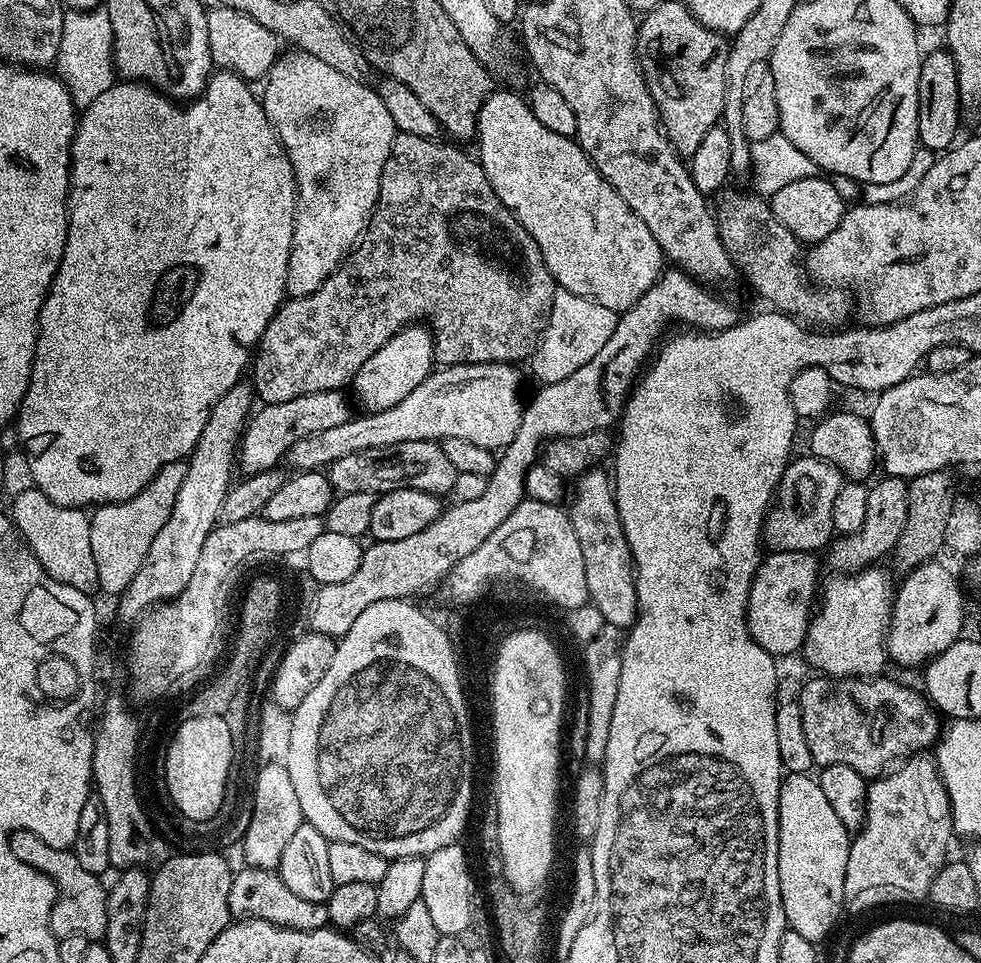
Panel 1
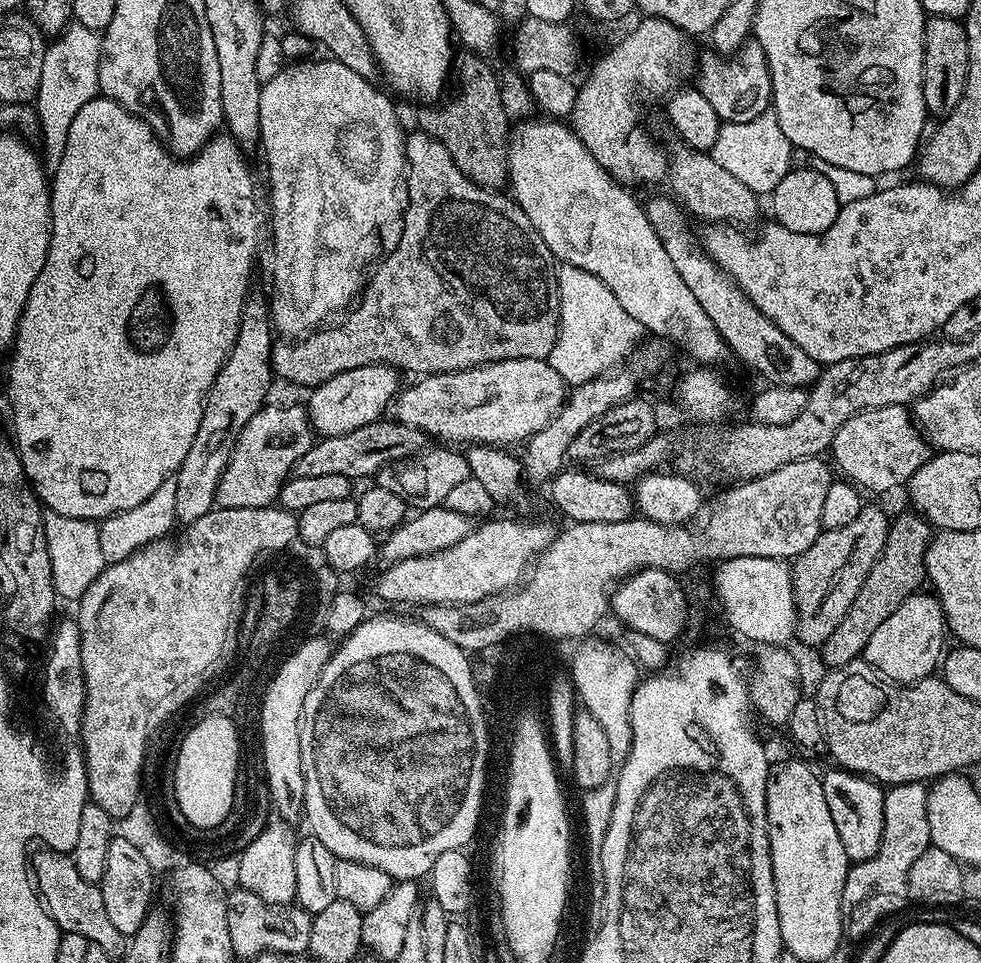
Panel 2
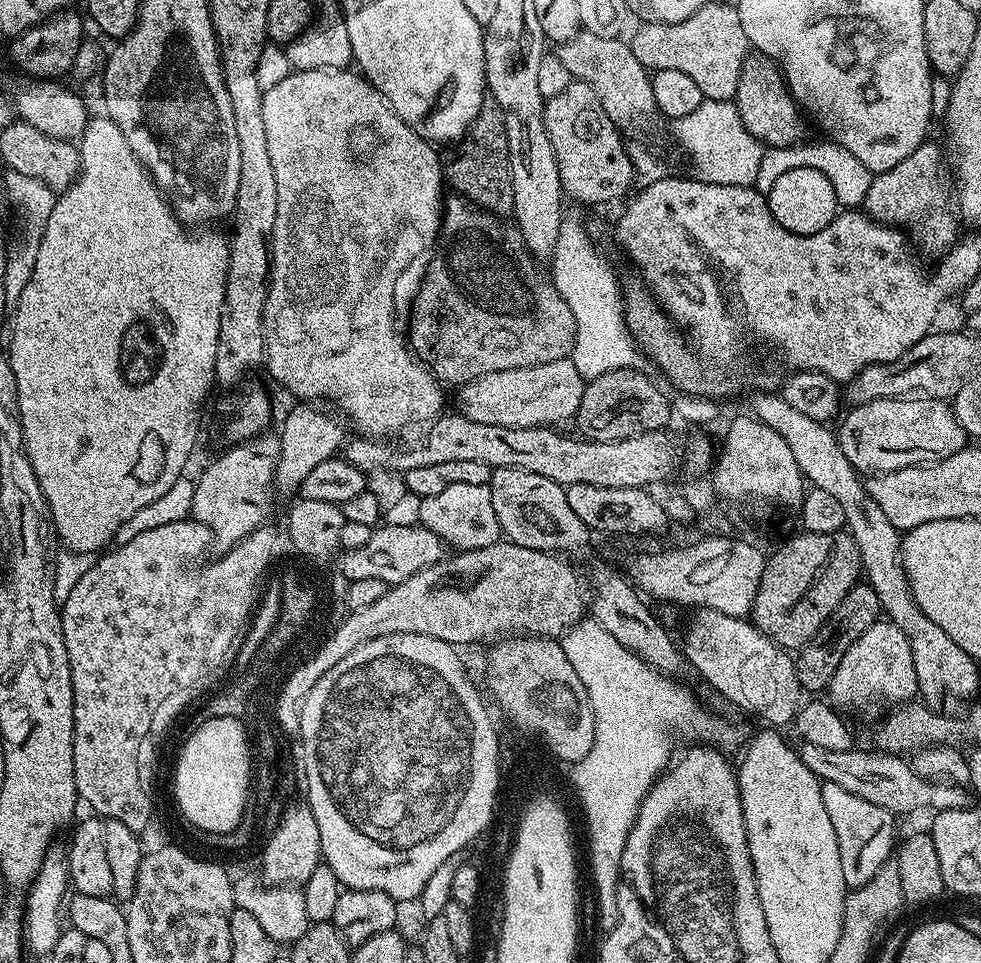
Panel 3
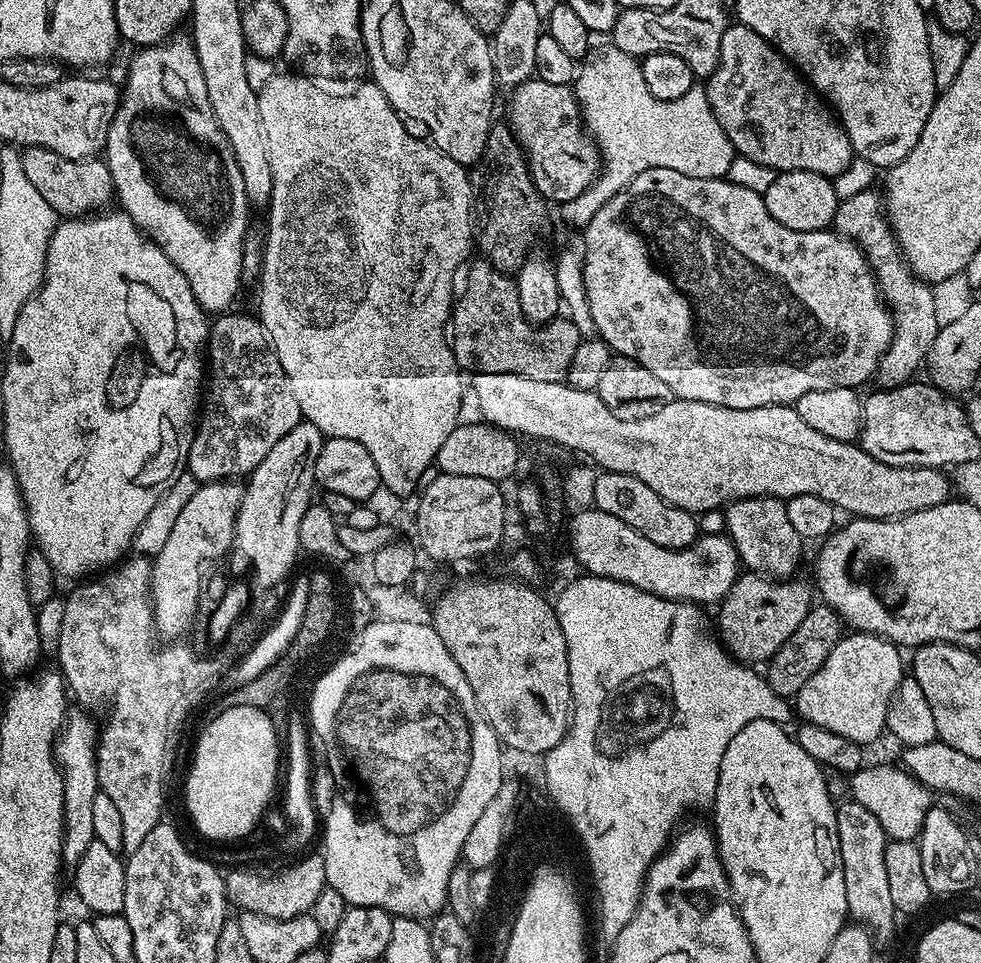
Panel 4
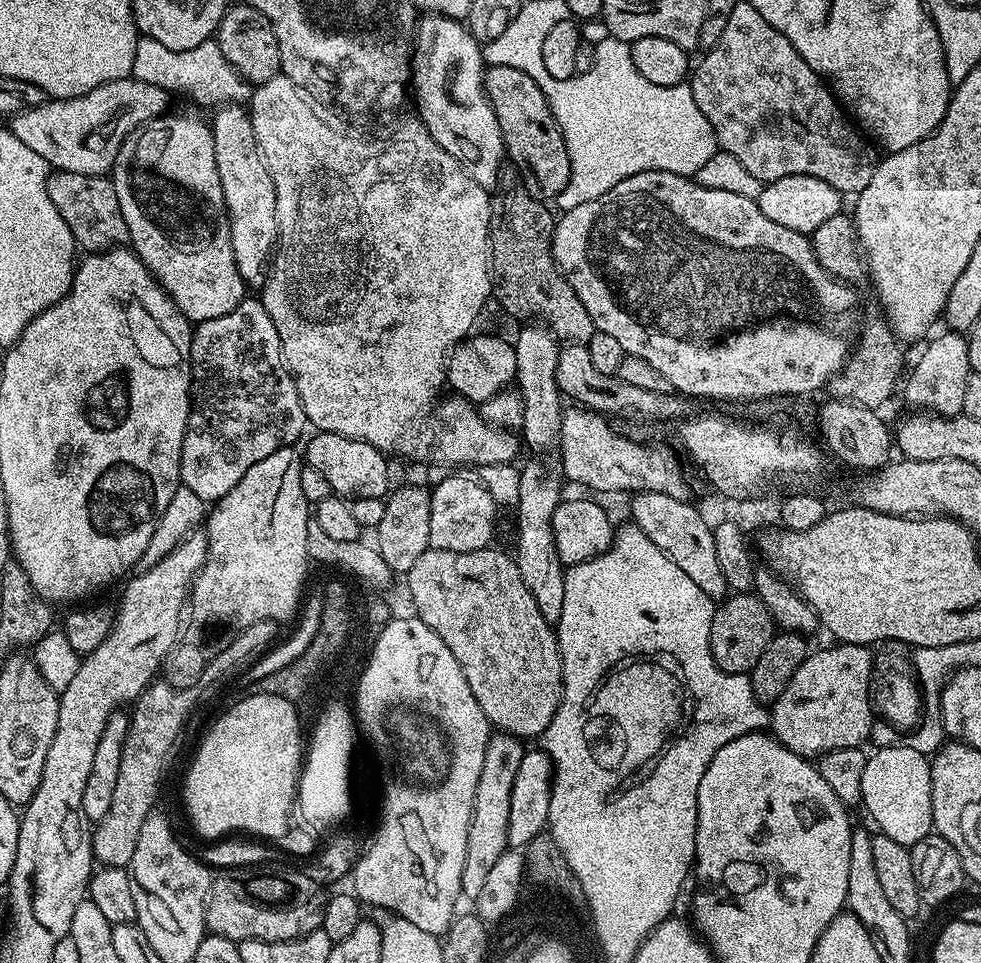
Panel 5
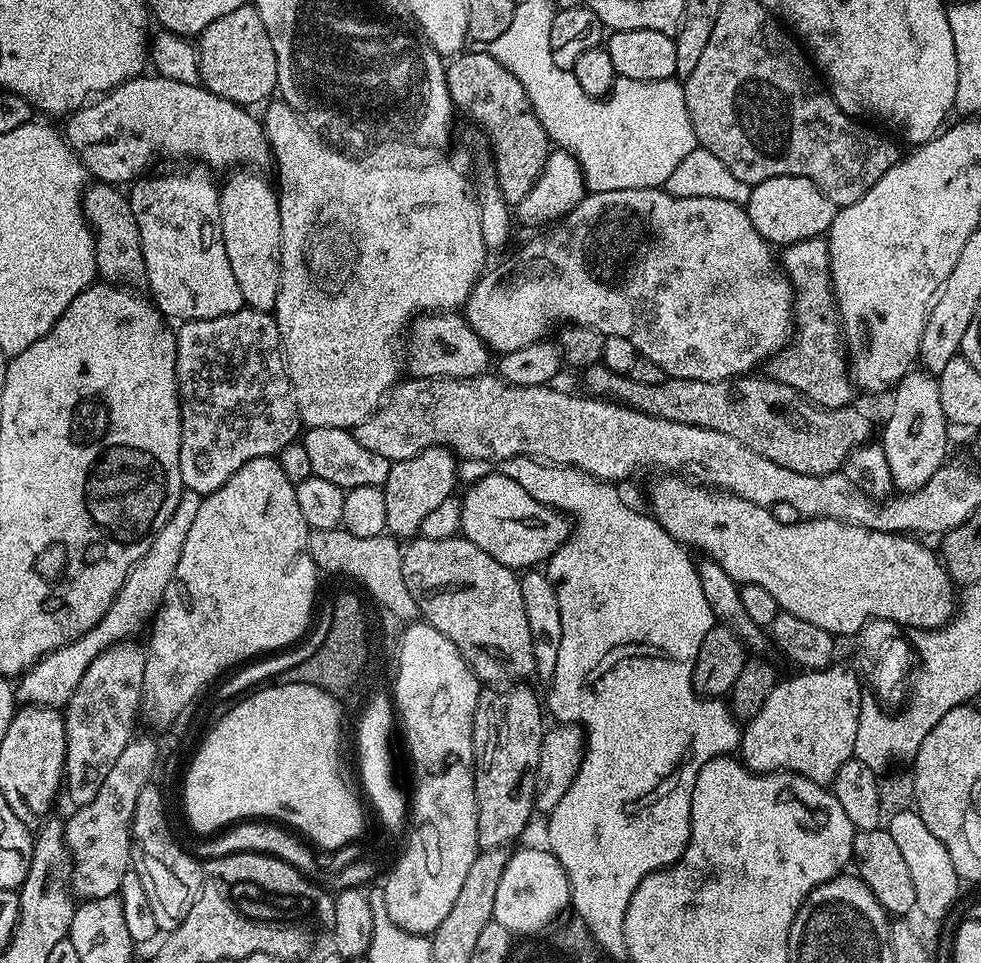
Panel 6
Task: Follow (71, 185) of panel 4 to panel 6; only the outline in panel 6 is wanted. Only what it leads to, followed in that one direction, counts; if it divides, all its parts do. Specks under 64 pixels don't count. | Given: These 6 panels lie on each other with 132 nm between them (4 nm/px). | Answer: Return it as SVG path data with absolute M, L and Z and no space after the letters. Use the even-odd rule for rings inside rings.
M92 182L84 189L82 207L84 219L92 229L92 238L96 241L96 270L99 279L131 286L136 290L143 289L148 279L146 262L142 258L138 222L134 222L134 210L130 210L127 195L115 184Z

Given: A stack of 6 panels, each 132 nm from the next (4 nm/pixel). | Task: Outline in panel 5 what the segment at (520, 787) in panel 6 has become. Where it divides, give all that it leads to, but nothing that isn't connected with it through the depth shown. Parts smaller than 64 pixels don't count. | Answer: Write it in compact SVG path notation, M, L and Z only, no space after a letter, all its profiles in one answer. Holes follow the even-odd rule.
M497 731L489 735L486 758L482 774L476 787L476 801L472 807L470 830L466 834L466 862L462 870L461 893L469 901L475 902L482 894L482 885L490 875L494 862L508 848L508 827L510 826L510 794L514 790L514 774L522 762L526 748L521 737L510 736L507 732Z

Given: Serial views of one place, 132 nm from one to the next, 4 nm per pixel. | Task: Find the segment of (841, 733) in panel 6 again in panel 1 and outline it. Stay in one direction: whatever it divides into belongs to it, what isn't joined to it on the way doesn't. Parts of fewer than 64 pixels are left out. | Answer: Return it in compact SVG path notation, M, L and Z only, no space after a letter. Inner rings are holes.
M934 559L918 566L903 577L904 585L895 589L892 622L888 628L887 659L900 668L919 669L961 639L964 596L960 593L955 574L940 563L939 559Z

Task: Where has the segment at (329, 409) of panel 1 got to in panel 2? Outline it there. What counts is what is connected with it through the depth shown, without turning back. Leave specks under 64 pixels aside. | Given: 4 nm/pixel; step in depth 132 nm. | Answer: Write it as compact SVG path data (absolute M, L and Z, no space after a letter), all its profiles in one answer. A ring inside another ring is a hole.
M265 403L264 407L246 422L238 442L234 446L234 454L230 454L230 462L218 482L216 504L221 508L267 508L275 505L280 498L280 487L292 476L292 468L310 450L314 443L312 423L308 421L307 411L296 404Z

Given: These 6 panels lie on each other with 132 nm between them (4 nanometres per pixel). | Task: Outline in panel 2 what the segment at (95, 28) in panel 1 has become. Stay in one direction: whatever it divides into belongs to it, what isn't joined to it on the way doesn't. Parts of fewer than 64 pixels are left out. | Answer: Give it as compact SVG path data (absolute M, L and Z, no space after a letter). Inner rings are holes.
M72 22L60 36L49 43L44 51L41 81L34 107L37 111L38 130L43 136L42 163L44 172L49 176L54 174L55 167L62 162L66 137L69 134L69 126L74 120L74 114L78 113L90 100L95 99L99 93L98 66L101 62L102 44L99 33Z

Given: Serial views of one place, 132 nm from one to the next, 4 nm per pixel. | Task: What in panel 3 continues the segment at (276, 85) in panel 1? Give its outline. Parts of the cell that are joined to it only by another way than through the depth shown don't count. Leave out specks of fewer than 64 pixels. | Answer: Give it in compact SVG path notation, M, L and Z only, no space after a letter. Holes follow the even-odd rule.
M323 68L322 70L292 70L289 71L286 78L282 78L282 82L278 82L278 86L274 86L269 92L265 92L264 101L262 102L262 119L266 125L266 143L270 149L270 162L274 165L274 179L278 182L278 215L274 217L274 234L272 235L272 277L268 279L268 297L266 298L266 310L264 311L264 355L266 357L266 369L285 388L288 392L293 392L296 398L304 402L324 402L320 400L333 400L342 411L348 415L347 423L357 428L359 435L364 438L388 438L393 434L391 432L400 432L403 428L408 428L411 424L427 425L436 419L445 411L444 408L444 392L441 381L432 375L431 371L414 355L411 347L406 343L402 332L396 329L396 283L400 280L400 275L419 258L423 252L431 253L432 247L437 247L438 241L442 236L442 213L444 210L444 201L446 196L446 177L444 174L444 164L442 156L435 152L433 145L429 141L424 140L417 134L415 130L406 122L402 122L402 118L398 118L398 114L389 104L384 101L384 96L369 80L365 80L359 71L349 70L348 68Z

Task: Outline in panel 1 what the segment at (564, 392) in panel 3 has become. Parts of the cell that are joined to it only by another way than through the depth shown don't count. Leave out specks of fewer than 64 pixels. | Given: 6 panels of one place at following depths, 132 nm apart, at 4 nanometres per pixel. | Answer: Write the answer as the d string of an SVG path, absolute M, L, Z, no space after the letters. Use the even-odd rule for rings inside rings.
M449 364L433 370L402 402L390 406L381 412L368 412L353 415L342 426L330 426L330 430L318 430L306 438L302 438L290 446L286 460L293 464L293 469L302 472L314 472L327 469L338 458L346 458L346 454L354 454L371 448L394 446L398 442L414 442L415 440L434 440L443 442L446 438L467 438L478 446L486 446L493 450L503 450L518 434L518 426L522 422L525 401L520 400L519 367L512 364Z

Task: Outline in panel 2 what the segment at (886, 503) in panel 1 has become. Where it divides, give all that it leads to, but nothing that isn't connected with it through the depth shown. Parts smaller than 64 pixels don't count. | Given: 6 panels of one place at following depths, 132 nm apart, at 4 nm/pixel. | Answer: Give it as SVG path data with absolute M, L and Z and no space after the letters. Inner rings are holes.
M865 503L860 509L858 518L847 526L824 528L820 536L802 555L795 557L791 565L793 584L793 606L796 608L795 639L804 646L823 646L826 638L838 630L838 622L850 610L858 590L862 590L862 582L866 582L866 574L870 574L870 566L884 551L884 543L888 537L890 523L889 513L884 513L876 504Z

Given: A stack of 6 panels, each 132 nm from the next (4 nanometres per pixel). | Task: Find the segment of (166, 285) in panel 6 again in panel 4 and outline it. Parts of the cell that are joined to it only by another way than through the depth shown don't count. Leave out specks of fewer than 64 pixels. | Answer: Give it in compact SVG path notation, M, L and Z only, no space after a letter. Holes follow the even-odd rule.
M173 35L164 41L163 44L154 44L151 48L140 48L132 57L132 63L127 65L128 77L122 83L120 93L120 104L116 107L116 113L112 119L112 124L108 127L108 147L106 149L106 163L112 175L112 191L115 199L120 200L119 207L132 221L135 222L146 236L149 236L159 248L186 274L186 282L190 282L190 290L194 290L194 298L198 306L204 308L208 314L224 314L233 307L236 295L240 292L242 285L242 250L244 249L244 237L250 231L248 225L248 211L250 205L248 195L242 182L242 174L236 165L236 159L232 156L232 147L222 134L218 122L214 118L214 110L210 106L210 94L206 94L206 78L202 78L202 66L198 66L198 54L191 39L187 35Z

